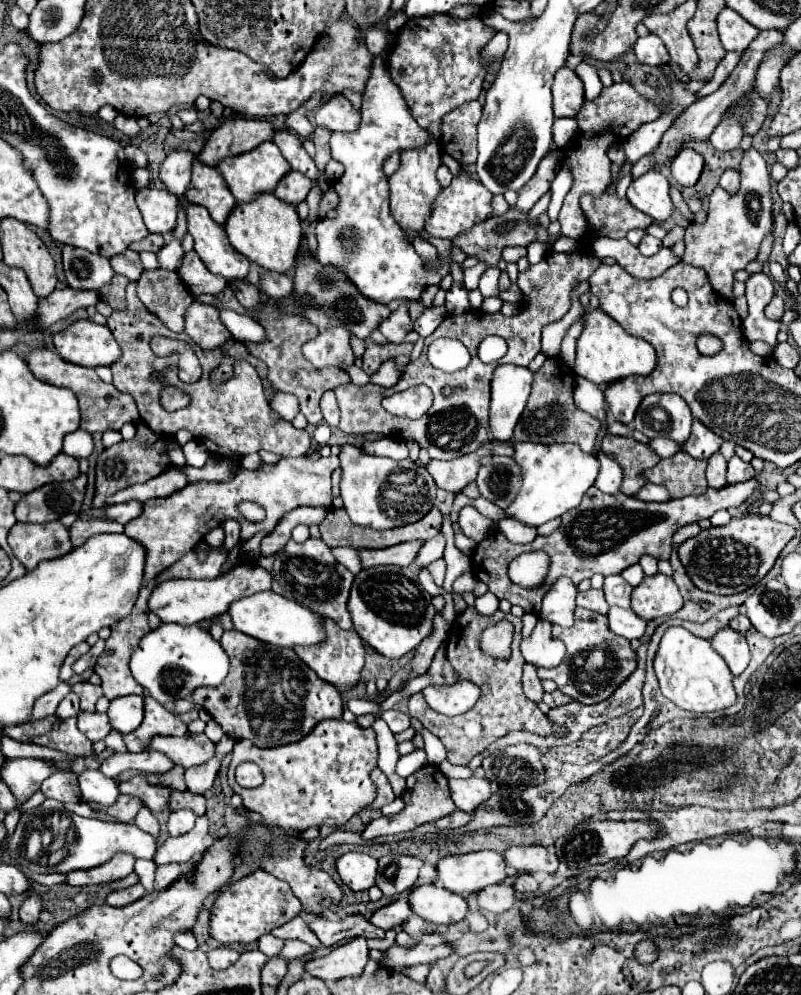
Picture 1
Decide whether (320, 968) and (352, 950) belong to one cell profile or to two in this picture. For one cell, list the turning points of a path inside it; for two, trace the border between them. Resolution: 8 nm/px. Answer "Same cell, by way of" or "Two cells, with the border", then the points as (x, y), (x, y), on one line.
Same cell, by way of (339, 968)

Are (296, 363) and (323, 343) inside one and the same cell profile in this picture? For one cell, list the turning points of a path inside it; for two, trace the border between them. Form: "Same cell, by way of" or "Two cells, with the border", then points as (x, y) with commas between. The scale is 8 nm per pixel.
Two cells, with the border (320, 332), (314, 339), (307, 341), (307, 343), (303, 345), (303, 355), (316, 368), (323, 368), (328, 366), (344, 368)

